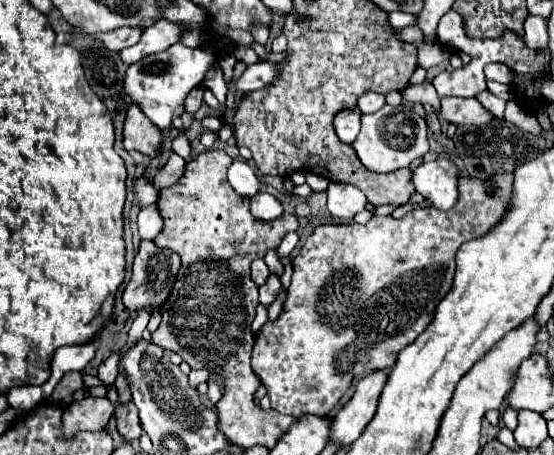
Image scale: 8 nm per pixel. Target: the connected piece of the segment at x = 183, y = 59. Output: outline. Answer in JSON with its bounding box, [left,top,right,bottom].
[124,28,236,138]

